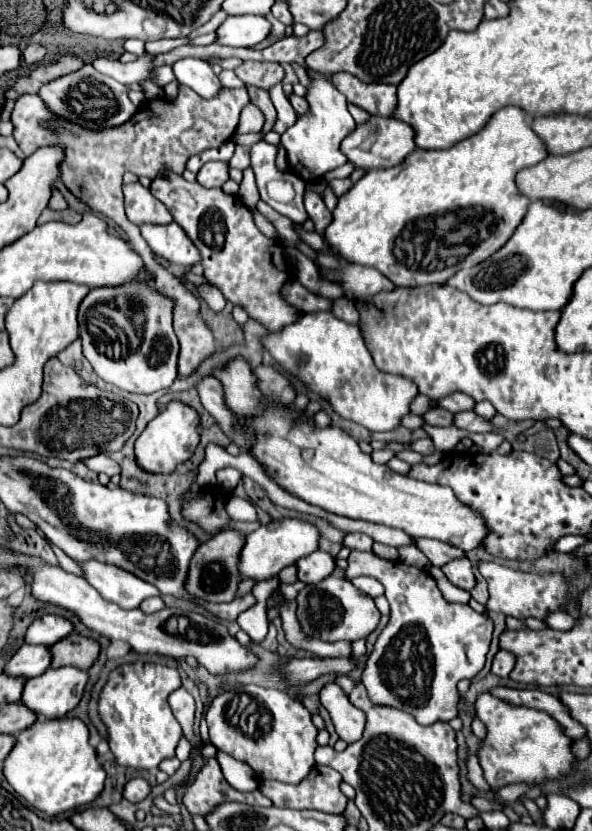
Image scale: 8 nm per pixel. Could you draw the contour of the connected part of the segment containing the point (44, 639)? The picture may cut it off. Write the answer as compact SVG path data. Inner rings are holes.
M43 616L31 622L27 628L23 640L25 644L35 644L35 646L51 646L65 638L73 630L73 624L61 616Z

